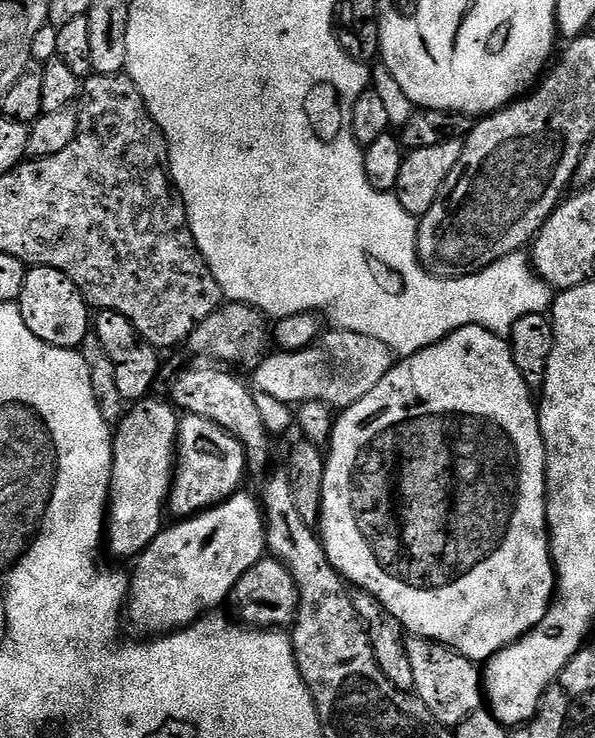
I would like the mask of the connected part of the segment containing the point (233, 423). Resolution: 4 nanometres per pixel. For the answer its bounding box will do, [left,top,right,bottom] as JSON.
[170,368,273,472]

